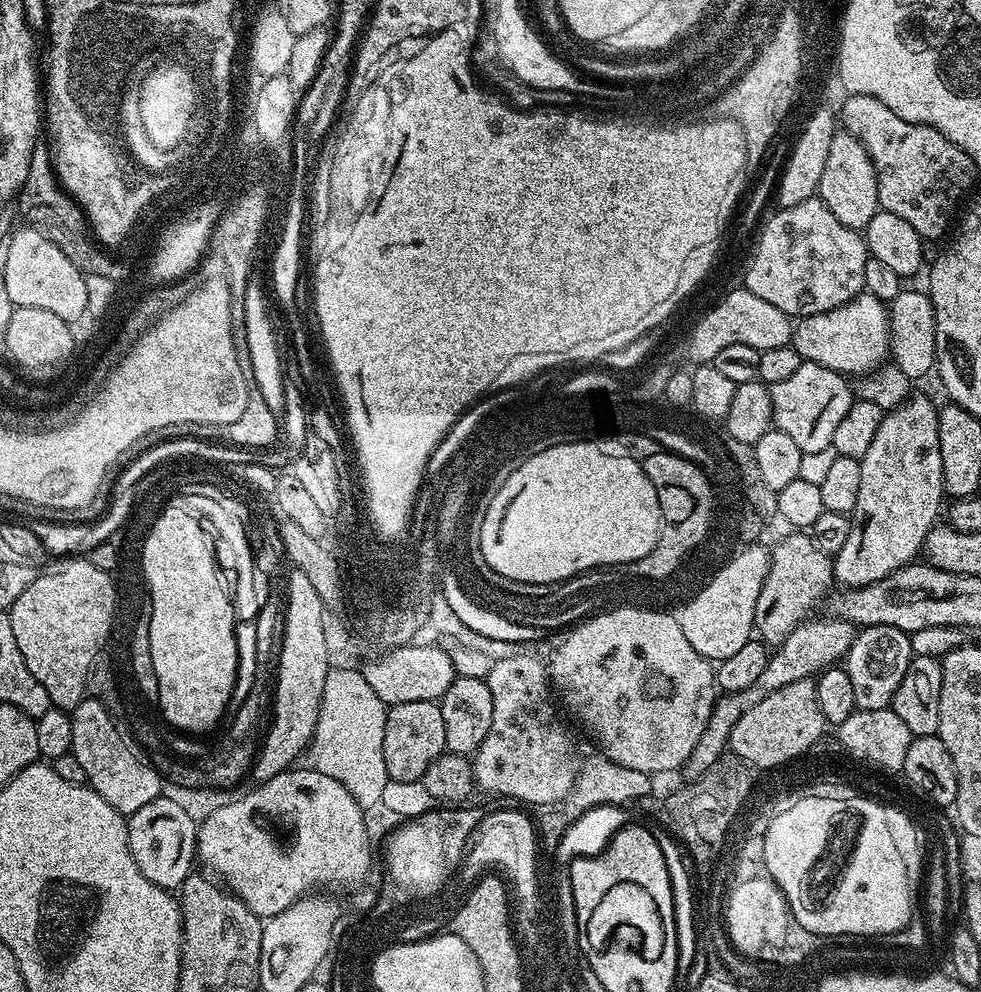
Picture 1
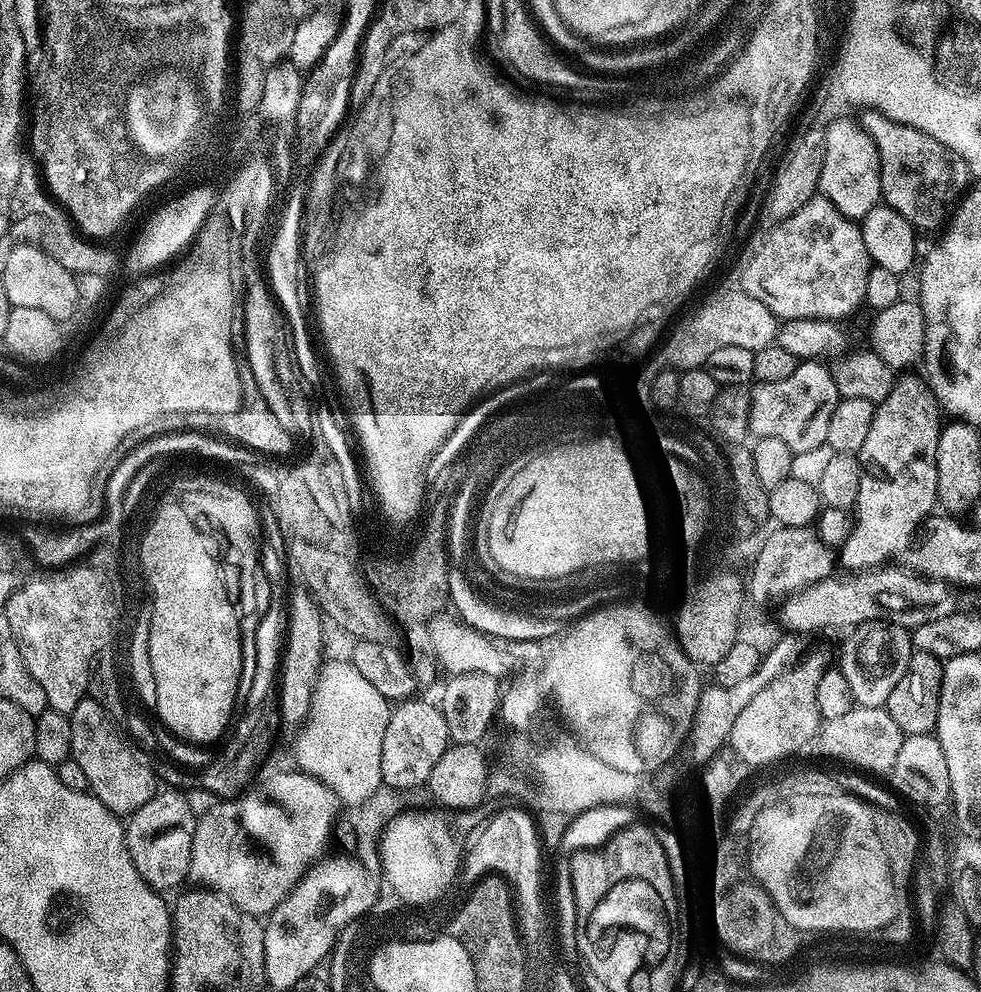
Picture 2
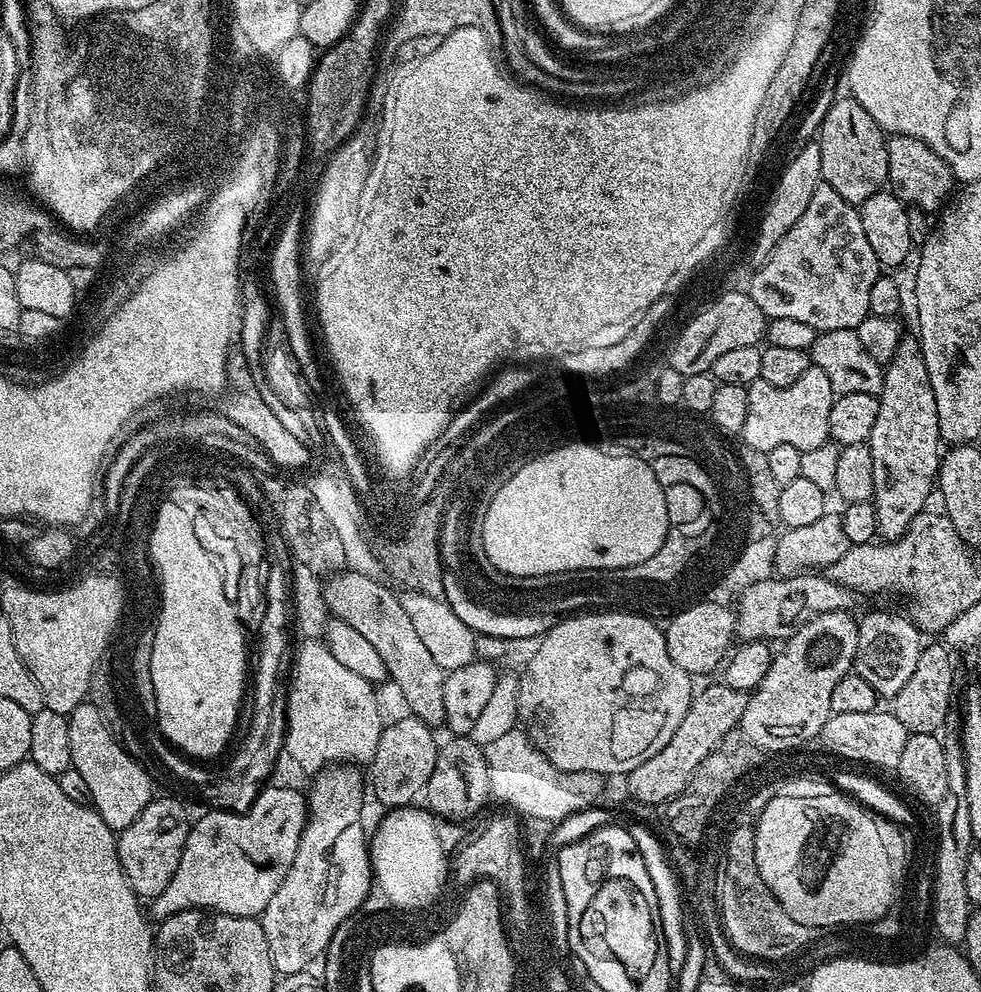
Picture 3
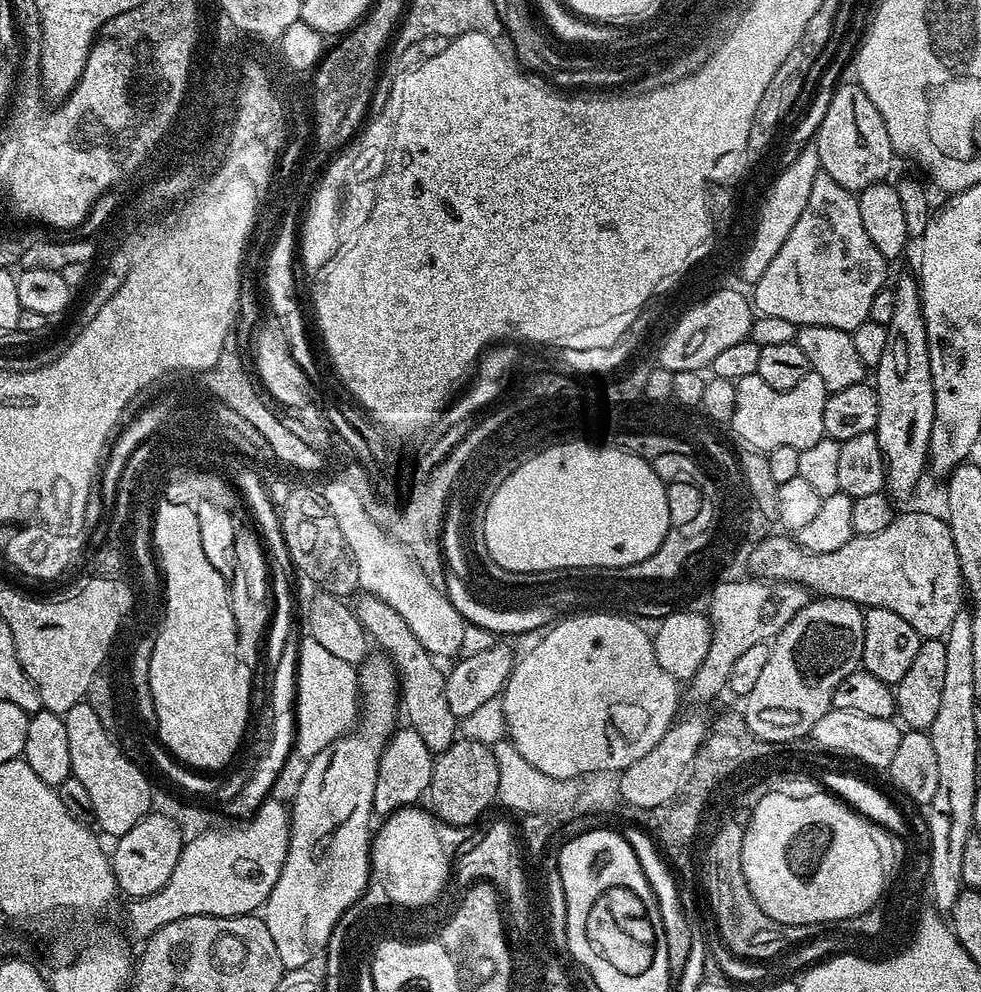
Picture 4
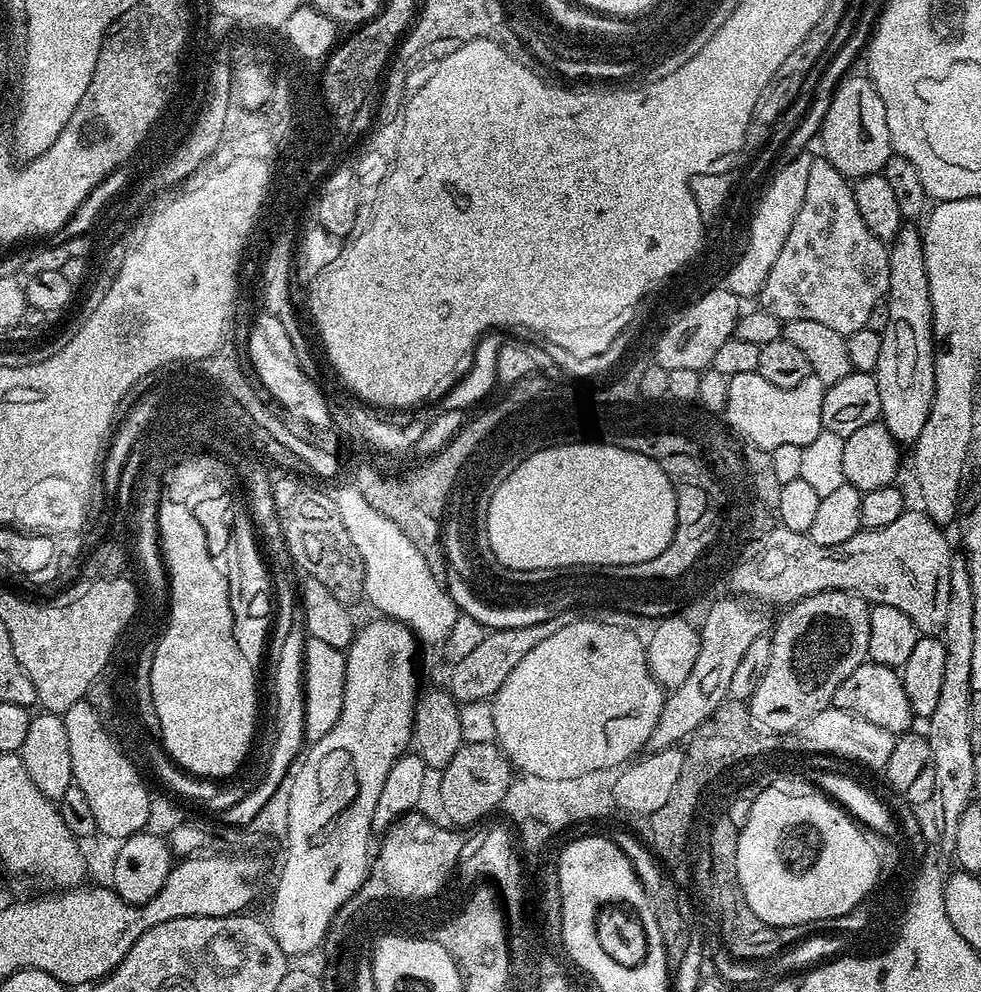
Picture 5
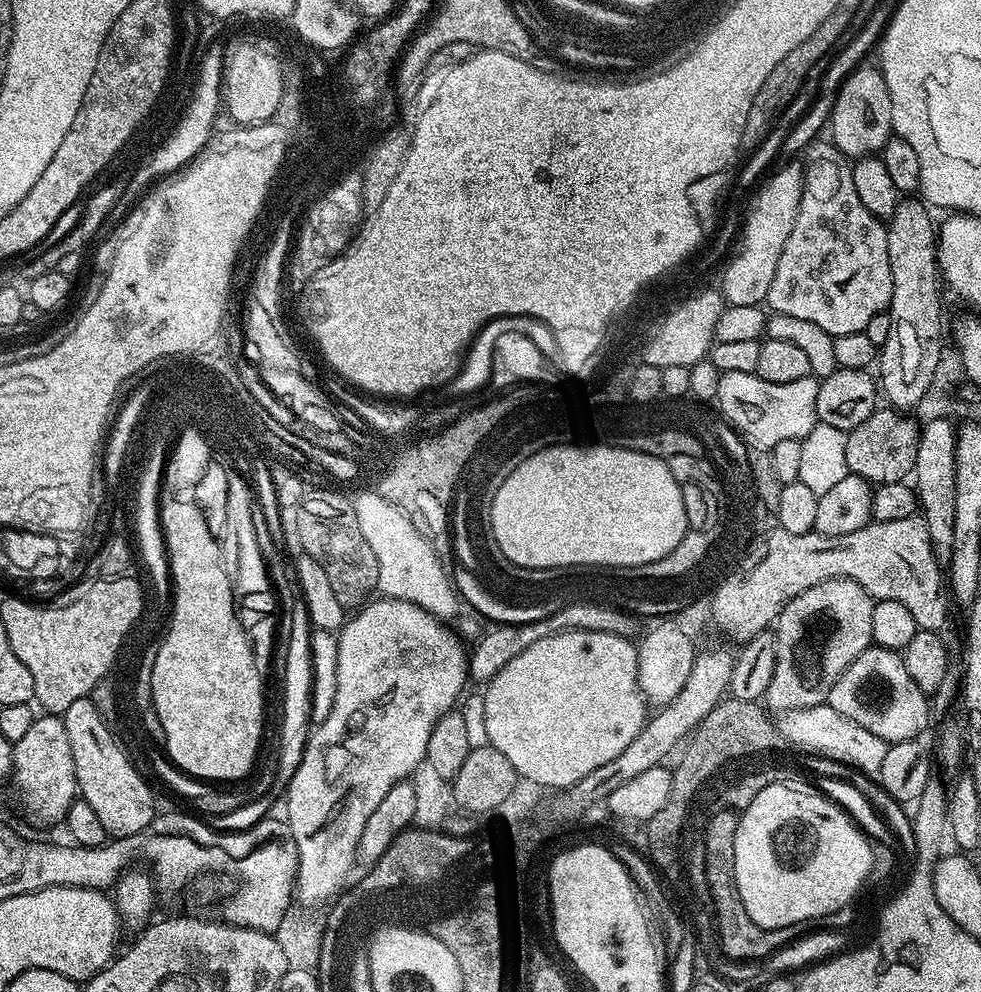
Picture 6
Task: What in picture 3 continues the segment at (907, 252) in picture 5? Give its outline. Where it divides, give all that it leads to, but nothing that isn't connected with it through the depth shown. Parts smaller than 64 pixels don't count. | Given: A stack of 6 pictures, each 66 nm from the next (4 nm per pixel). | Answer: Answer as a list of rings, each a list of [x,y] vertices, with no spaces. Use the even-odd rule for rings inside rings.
[[[901,339],[898,350],[883,365],[884,388],[879,394],[878,418],[874,430],[870,430],[867,446],[870,458],[874,458],[874,490],[871,504],[876,512],[876,531],[884,540],[896,540],[910,526],[919,512],[925,511],[928,495],[933,495],[934,485],[940,474],[942,441],[938,430],[938,402],[934,402],[934,390],[930,386],[930,374],[926,374],[926,362],[922,358],[919,339]]]

